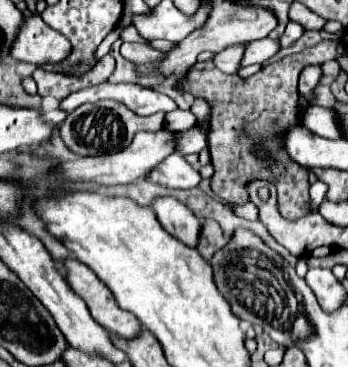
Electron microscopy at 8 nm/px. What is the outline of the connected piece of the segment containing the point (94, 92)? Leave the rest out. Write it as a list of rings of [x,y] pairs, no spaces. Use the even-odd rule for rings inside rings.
[[[102,82],[98,86],[90,86],[90,88],[72,92],[70,96],[66,96],[62,100],[60,108],[66,112],[72,112],[86,102],[98,102],[104,98],[122,102],[140,116],[176,110],[176,102],[172,98],[168,98],[166,94],[156,92],[154,88],[142,88],[138,84],[112,84],[112,82]]]

